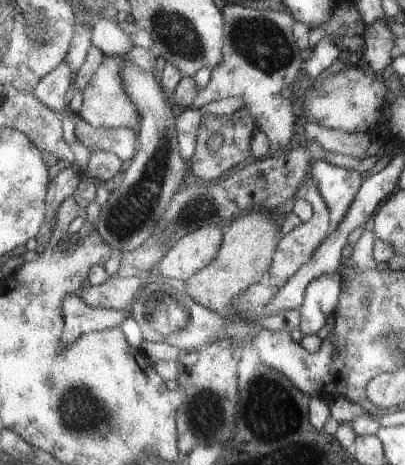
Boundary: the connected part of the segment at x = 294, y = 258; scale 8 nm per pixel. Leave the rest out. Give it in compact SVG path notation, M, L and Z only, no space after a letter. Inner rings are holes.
M309 175L301 184L295 199L309 200L313 204L314 214L309 221L301 222L288 234L283 235L282 241L279 242L278 250L274 255L274 266L268 271L268 280L266 281L275 288L280 288L288 281L292 272L301 269L301 266L305 265L313 257L314 253L322 246L322 243L332 232L329 206L323 199L318 183L314 180L313 176Z

